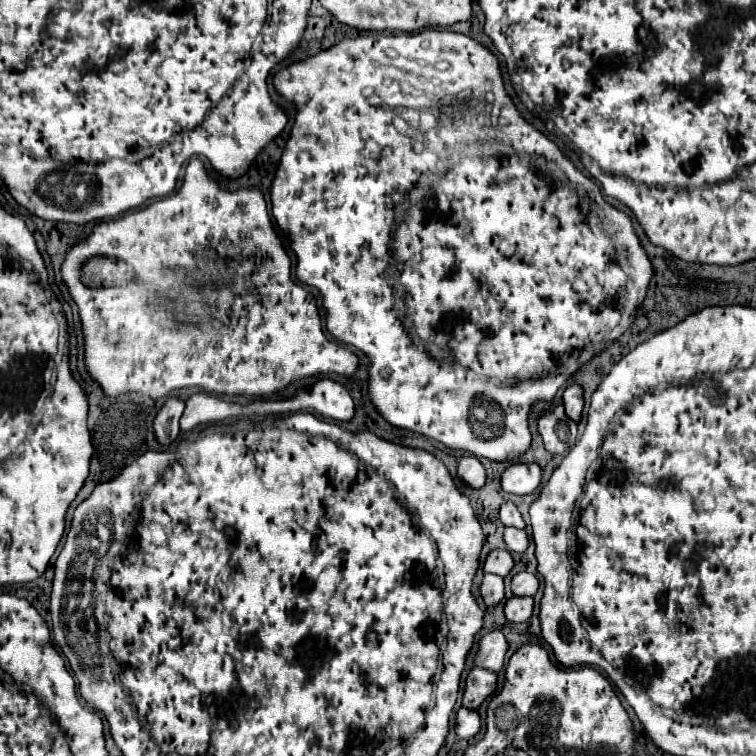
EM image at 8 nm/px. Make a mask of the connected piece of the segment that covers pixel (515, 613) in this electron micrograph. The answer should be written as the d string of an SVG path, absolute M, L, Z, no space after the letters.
M512 596L510 600L506 600L504 604L504 614L510 622L526 622L532 616L532 608L534 608L534 600L524 596Z

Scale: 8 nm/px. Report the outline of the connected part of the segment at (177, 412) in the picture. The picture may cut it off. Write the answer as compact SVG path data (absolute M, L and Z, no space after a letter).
M168 398L154 418L154 436L162 446L170 446L178 438L178 420L184 412L184 402L180 398Z

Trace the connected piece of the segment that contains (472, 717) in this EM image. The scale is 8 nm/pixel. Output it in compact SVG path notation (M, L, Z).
M460 708L456 712L456 736L458 738L472 738L480 730L480 716L476 710Z

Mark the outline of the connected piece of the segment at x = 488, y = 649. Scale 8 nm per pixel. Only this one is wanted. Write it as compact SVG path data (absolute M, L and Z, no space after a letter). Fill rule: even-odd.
M492 630L488 634L484 634L478 642L478 652L474 658L474 666L498 672L504 666L504 654L508 650L506 638L500 630Z

